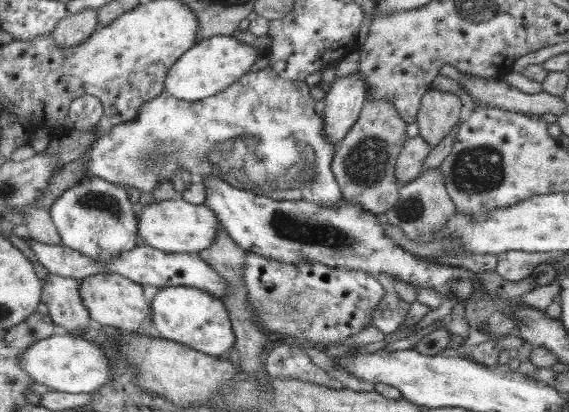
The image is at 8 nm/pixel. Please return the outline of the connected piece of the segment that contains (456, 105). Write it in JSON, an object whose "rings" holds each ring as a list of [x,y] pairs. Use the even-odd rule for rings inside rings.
{"rings":[[[430,89],[421,97],[420,104],[416,118],[418,135],[429,147],[437,147],[460,122],[461,100],[455,94],[439,93]]]}

